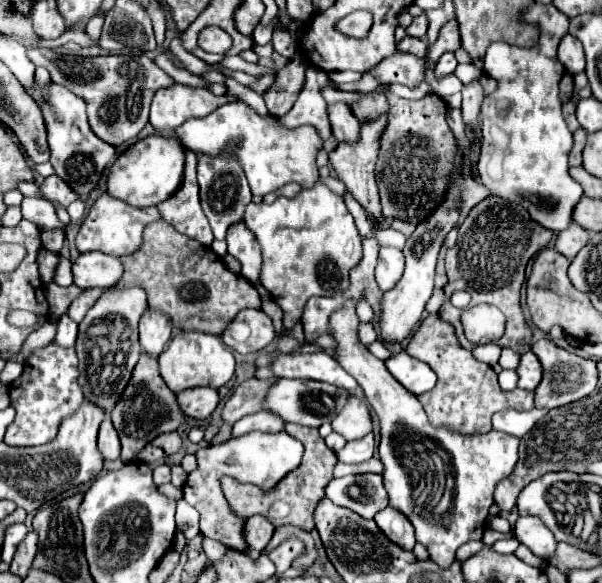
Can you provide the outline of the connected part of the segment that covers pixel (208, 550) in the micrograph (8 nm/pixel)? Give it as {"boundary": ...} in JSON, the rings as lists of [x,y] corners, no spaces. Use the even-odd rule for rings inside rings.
{"boundary":[[[209,538],[203,540],[203,550],[207,554],[207,562],[217,562],[225,554],[225,546],[221,542],[215,542]]]}

